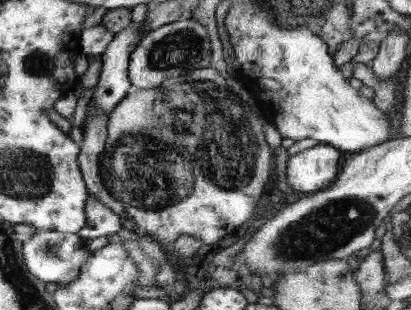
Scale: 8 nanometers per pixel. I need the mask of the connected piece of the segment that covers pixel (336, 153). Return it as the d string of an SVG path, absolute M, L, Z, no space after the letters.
M332 145L316 146L290 156L287 161L287 184L304 194L326 191L336 178L344 153Z

